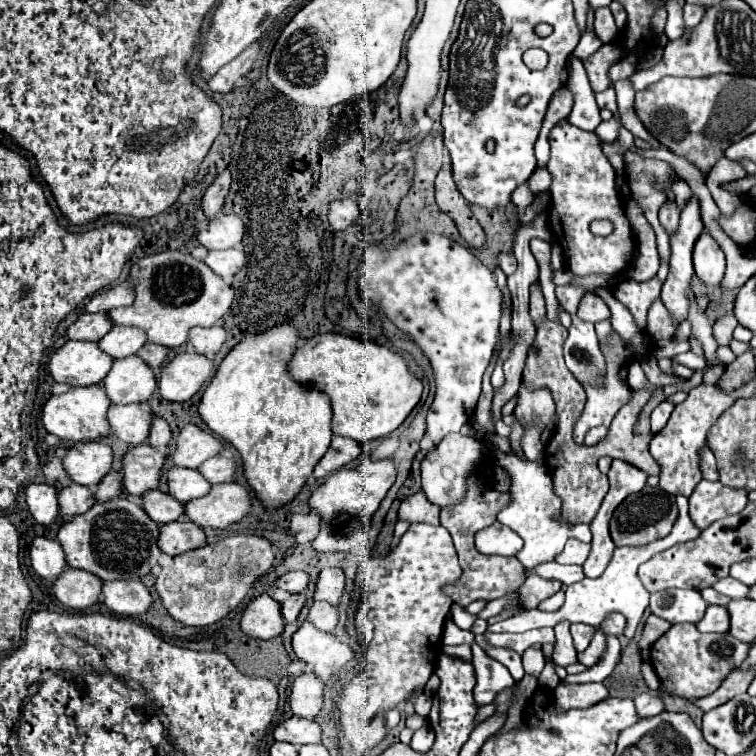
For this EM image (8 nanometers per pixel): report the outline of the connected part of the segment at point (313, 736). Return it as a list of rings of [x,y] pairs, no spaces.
[[[292,716],[292,718],[288,718],[276,726],[274,740],[290,742],[296,746],[318,744],[320,742],[320,726],[314,720]]]

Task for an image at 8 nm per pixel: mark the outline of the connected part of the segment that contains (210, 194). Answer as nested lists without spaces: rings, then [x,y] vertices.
[[[222,170],[202,196],[202,208],[204,208],[204,214],[208,216],[208,220],[214,220],[218,216],[218,212],[224,204],[224,198],[228,194],[228,188],[230,188],[230,172]]]

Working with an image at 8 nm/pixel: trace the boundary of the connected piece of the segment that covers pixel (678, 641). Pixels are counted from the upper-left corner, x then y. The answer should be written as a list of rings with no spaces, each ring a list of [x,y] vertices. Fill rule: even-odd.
[[[674,624],[652,644],[650,660],[660,678],[662,694],[696,700],[714,692],[720,682],[746,660],[748,650],[748,644],[742,644],[730,634],[702,634],[694,624]]]

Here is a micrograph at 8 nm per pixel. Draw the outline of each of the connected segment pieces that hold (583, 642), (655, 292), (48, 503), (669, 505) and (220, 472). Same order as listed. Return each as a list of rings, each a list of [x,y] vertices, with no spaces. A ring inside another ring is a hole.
[[[572,624],[570,630],[572,630],[572,638],[574,638],[574,648],[578,652],[582,652],[594,636],[594,628],[590,628],[588,624]]]
[[[658,276],[646,282],[636,282],[626,278],[612,286],[612,294],[618,302],[622,302],[632,312],[636,326],[642,332],[646,332],[646,312],[654,302],[654,298],[660,296],[660,288],[662,288],[662,282]]]
[[[28,484],[24,488],[26,504],[30,508],[30,514],[40,524],[52,524],[58,516],[58,500],[56,500],[56,488],[50,484]]]
[[[644,486],[642,492],[630,494],[616,508],[616,544],[648,544],[652,540],[664,538],[678,516],[678,506],[674,496],[662,492],[660,488]]]
[[[214,456],[210,460],[206,460],[204,464],[198,466],[198,472],[210,482],[210,484],[222,484],[222,482],[232,482],[234,472],[236,472],[236,464],[232,458],[226,456]]]

